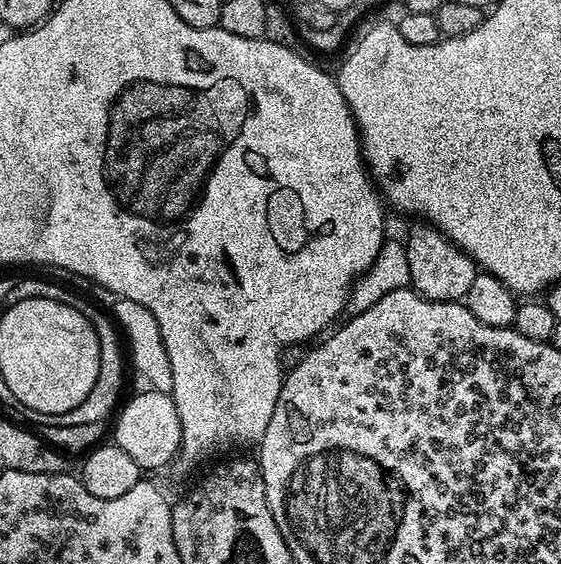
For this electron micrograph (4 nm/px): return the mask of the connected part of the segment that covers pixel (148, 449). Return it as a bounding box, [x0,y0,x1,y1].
[113,388,181,471]

